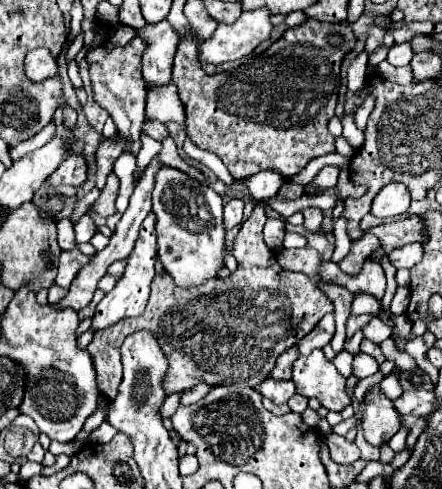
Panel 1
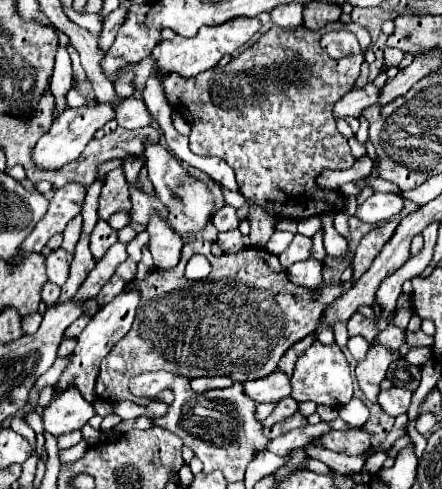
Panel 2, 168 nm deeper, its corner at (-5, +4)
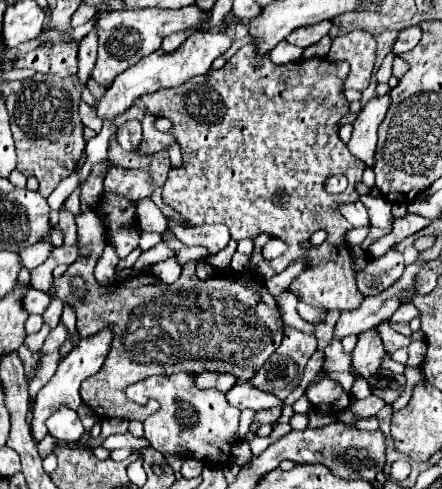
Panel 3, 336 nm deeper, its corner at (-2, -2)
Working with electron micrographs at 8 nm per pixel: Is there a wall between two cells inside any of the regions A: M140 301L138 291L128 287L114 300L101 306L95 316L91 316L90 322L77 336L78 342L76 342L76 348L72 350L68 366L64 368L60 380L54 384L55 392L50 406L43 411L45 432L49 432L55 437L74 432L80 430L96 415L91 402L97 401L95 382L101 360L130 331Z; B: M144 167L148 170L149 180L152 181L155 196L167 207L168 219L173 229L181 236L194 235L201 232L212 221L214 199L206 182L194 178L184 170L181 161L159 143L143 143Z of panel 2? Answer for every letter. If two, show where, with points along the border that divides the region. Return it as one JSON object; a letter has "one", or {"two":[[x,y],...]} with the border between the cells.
{"A":{"two":[[55,392],[72,386],[90,402]]},"B":"one"}

